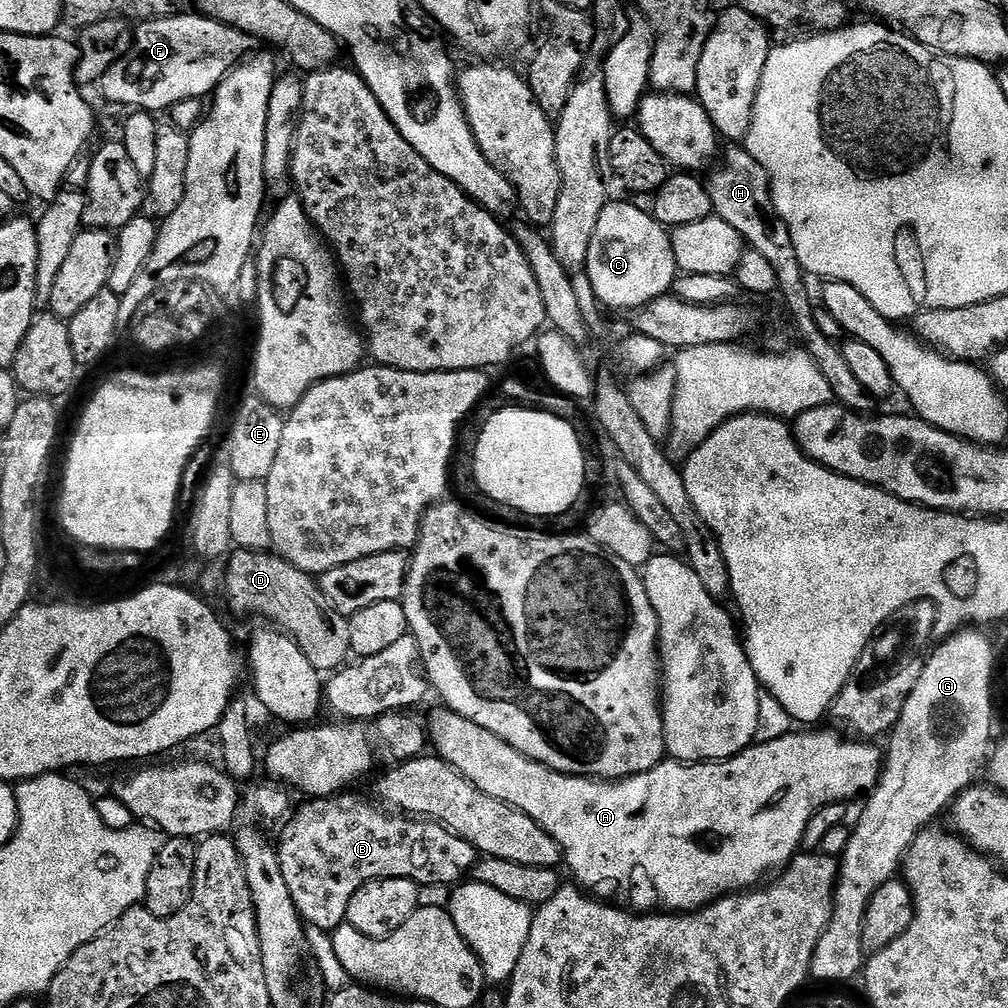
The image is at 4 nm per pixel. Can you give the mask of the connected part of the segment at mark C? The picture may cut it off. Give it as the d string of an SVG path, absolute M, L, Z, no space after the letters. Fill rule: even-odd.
M610 202L594 226L594 238L590 238L587 272L593 294L608 308L629 310L658 299L671 289L668 287L678 275L669 229L636 204Z

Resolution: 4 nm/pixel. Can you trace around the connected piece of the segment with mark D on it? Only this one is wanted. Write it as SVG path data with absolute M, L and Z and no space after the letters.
M236 550L227 557L226 564L228 566L223 569L222 595L238 615L253 612L256 616L265 616L268 619L265 621L287 632L298 642L310 666L314 666L314 670L321 674L331 674L349 663L352 652L349 617L330 606L322 594L317 577L298 570L271 551Z

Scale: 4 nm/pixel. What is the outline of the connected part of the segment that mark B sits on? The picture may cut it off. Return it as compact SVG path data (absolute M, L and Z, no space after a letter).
M337 794L331 798L312 798L296 813L291 813L292 821L284 828L280 844L276 848L286 887L290 890L297 914L303 923L333 933L348 919L350 898L366 882L382 878L406 878L415 884L448 884L456 886L471 873L476 865L478 853L470 842L454 835L434 820L413 818L407 814L397 814L383 807L375 808L368 800L352 794Z

